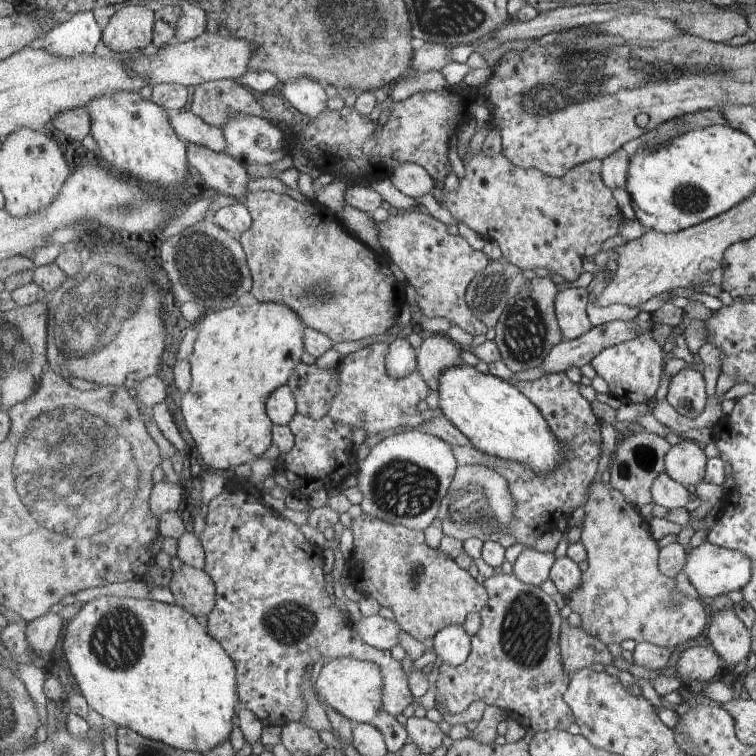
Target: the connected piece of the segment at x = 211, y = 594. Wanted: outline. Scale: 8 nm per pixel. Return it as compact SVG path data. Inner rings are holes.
M183 564L174 570L170 592L176 604L191 610L195 616L205 619L217 604L217 590L211 575L205 569Z

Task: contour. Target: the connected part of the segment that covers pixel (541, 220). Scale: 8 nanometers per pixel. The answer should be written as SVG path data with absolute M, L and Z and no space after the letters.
M466 149L462 164L465 174L460 179L461 186L457 192L437 185L441 187L438 204L446 208L457 223L465 224L485 241L495 240L504 260L522 270L547 268L566 281L576 281L586 270L580 258L595 257L603 250L603 244L622 230L625 219L611 188L603 180L601 159L577 165L561 178L545 174L537 168L519 168L503 154L489 157L481 151L471 154Z

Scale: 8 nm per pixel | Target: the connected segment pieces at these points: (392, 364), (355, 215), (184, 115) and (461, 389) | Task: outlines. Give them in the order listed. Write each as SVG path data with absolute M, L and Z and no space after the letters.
M407 332L391 341L390 352L386 356L386 367L395 378L407 378L418 370L418 353L407 340Z
M347 203L343 212L339 212L339 218L343 220L344 226L347 226L347 230L351 230L351 234L355 234L355 237L367 243L376 252L382 251L378 223L373 220L371 214L357 210Z
M191 110L187 112L172 111L170 122L175 132L183 141L201 144L218 153L225 153L227 140L223 129L207 124Z
M463 364L443 373L438 392L439 407L443 414L456 424L480 451L512 462L527 464L539 474L553 472L557 470L559 462L567 460L565 450L559 444L559 438L555 436L554 430L551 430L542 410L539 410L539 407L510 380L502 380L493 374L479 372L475 366Z

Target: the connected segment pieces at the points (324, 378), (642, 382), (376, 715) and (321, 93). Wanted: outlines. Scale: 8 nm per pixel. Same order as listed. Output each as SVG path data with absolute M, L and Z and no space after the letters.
M301 363L291 375L288 385L298 403L298 413L314 419L330 414L335 395L342 389L340 365L321 369L316 364Z
M651 332L606 348L595 358L593 365L598 376L609 384L609 392L621 402L649 403L655 399L655 394L661 384L663 364L668 360L667 353L663 352L663 345L659 344Z
M336 658L325 662L316 680L318 695L323 698L328 707L346 716L355 725L358 723L372 724L385 735L390 752L399 752L405 743L410 741L407 726L403 726L397 716L387 712L383 693L386 690L383 679L383 668L373 660L356 658Z
M299 78L288 82L282 90L283 96L301 114L311 118L319 118L327 111L327 92L325 85L311 78Z

